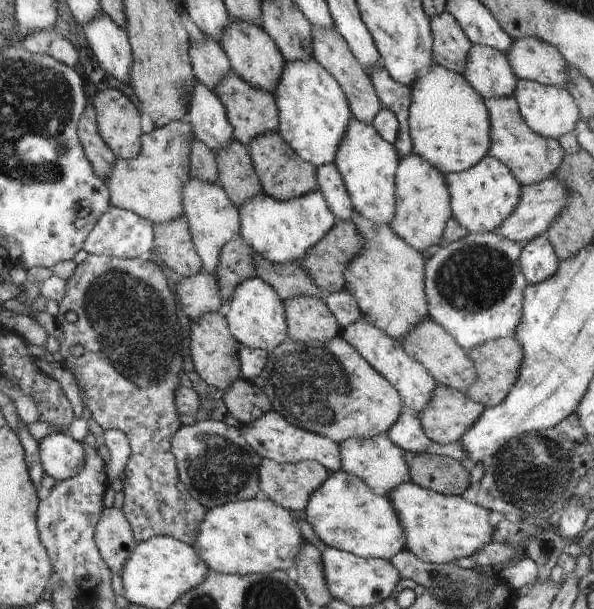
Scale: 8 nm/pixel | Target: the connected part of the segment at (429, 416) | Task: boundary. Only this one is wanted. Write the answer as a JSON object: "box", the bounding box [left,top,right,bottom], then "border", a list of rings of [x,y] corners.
{"box":[418,384,485,445],"border":[[[436,384],[432,400],[422,412],[418,412],[418,418],[422,430],[432,442],[449,445],[460,441],[460,436],[478,421],[485,408],[472,402],[461,390]]]}

